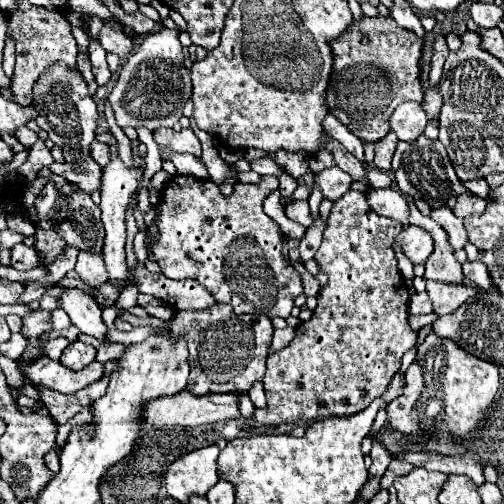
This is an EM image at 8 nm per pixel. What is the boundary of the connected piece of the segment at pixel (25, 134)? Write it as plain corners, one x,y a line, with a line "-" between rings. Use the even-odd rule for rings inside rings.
22,126
20,130
16,130
14,138
16,138
22,146
32,146
32,144
38,140
38,134
36,134
36,132
32,132
32,130
28,130
26,126

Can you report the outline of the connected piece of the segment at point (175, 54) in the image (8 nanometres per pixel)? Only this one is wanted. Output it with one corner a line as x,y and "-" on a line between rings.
158,28
148,34
136,52
130,54
126,64
120,70
120,78
114,90
108,96
108,102
114,108
116,122
120,128
148,128
156,130
160,126
172,128
182,118
182,108
190,100
192,82
188,68
184,66
184,52
178,40
180,30
174,28

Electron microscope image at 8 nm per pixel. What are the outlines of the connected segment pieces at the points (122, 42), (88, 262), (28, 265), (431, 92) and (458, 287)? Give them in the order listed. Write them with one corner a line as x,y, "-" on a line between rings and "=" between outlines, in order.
104,24
100,28
100,34
98,34
98,42
102,44
102,48
106,52
112,52
112,54
118,54
118,56
126,56
132,48
132,38
124,36
122,30
114,30
110,28
108,24
=
80,252
78,260
76,260
76,272
92,288
98,288
100,284
104,284
108,280
108,272
104,270
102,254
=
16,244
12,248
12,266
16,270
32,270
38,266
38,254
26,244
=
436,86
436,88
428,88
428,90
426,90
426,96
424,96
424,102
422,102
422,108
424,108
426,116
428,116
428,122
438,120
442,104
444,104
444,102
442,102
440,88
438,88
438,86
=
428,280
426,292
434,304
434,312
442,316
454,312
460,304
464,304
470,296
474,296
476,288
472,284
446,284

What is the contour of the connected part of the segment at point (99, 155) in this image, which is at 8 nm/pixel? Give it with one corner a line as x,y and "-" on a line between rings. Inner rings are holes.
92,142
92,158
100,164
100,166
106,166
108,160
110,160
110,152
108,152
108,146
102,144
102,142

